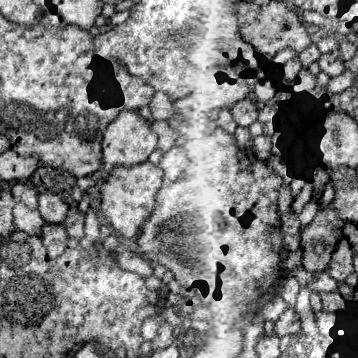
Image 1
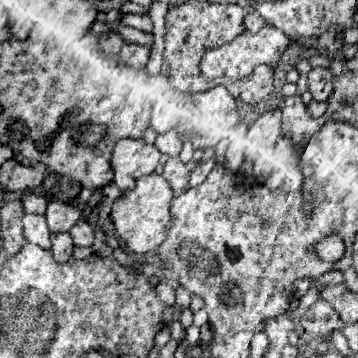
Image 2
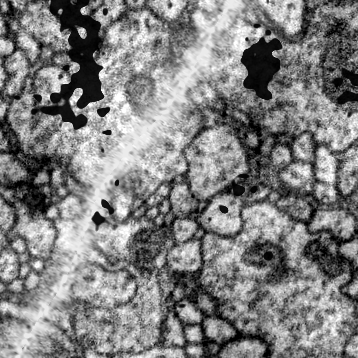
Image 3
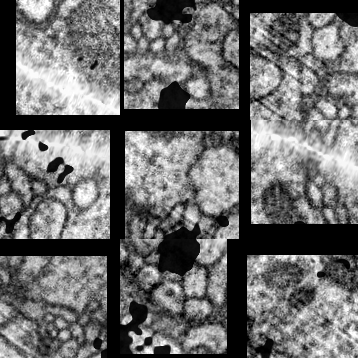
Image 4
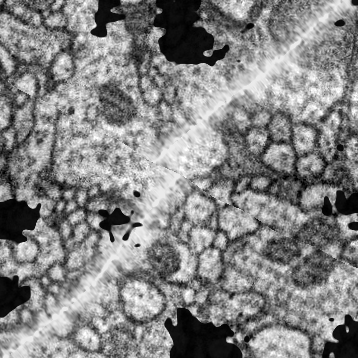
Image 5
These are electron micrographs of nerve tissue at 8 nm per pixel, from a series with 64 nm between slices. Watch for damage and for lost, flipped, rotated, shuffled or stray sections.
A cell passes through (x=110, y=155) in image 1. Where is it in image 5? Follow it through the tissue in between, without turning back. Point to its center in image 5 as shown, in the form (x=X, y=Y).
(x=237, y=219)

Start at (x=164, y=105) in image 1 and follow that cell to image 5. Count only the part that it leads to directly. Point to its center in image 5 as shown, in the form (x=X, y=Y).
(x=210, y=268)

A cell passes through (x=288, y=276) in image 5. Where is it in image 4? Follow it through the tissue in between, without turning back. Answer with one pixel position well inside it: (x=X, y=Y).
(x=307, y=302)

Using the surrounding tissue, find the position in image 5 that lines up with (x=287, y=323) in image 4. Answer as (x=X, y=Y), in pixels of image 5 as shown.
(x=295, y=298)

